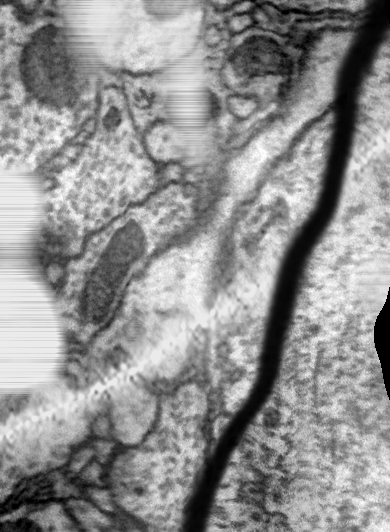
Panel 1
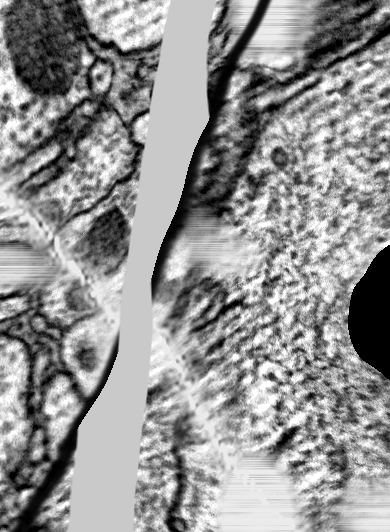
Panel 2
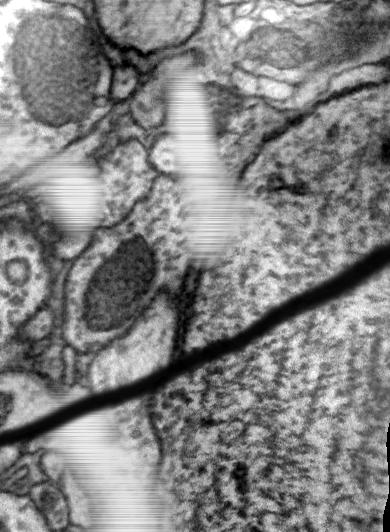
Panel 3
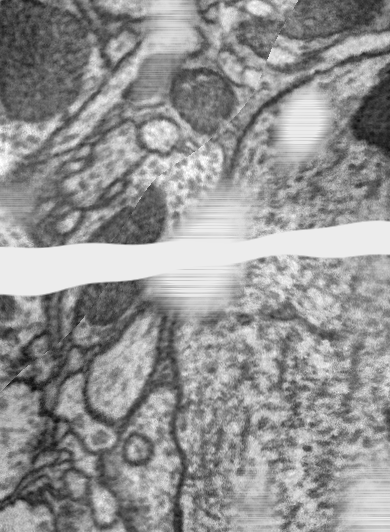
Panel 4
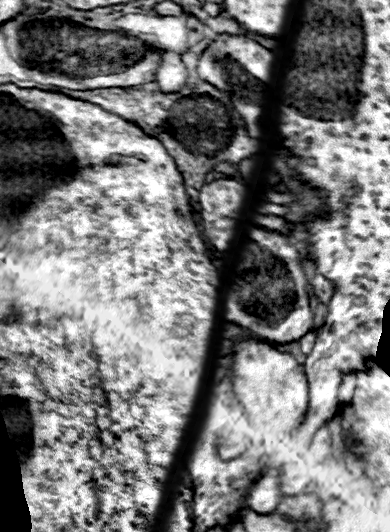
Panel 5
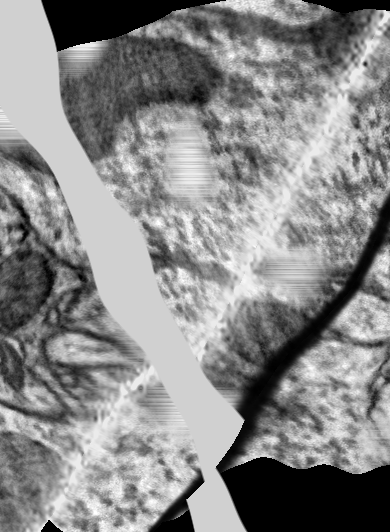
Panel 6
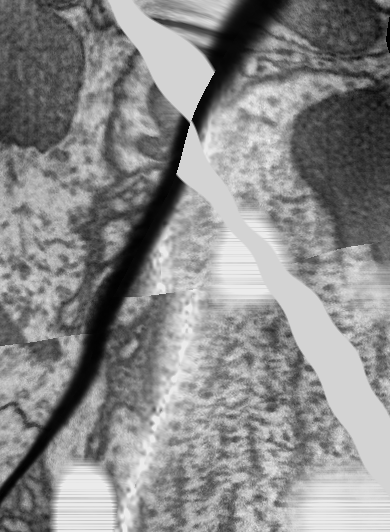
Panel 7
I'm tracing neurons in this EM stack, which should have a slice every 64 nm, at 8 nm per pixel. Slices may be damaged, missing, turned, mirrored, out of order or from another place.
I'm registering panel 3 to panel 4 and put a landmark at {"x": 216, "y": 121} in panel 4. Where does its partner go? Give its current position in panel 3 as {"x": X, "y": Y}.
{"x": 232, "y": 132}

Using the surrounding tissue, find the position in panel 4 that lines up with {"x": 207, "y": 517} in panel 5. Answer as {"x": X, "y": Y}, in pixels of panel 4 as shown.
{"x": 161, "y": 523}

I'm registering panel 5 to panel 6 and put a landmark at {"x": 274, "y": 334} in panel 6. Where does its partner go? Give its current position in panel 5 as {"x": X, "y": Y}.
{"x": 258, "y": 286}

